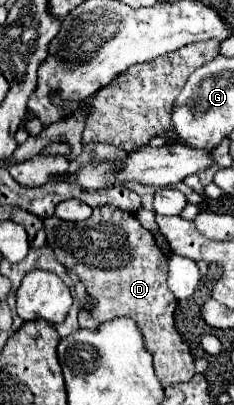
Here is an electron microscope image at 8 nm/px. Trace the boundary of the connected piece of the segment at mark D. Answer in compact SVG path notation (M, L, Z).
M105 205L93 209L93 215L81 223L69 223L61 221L59 217L47 217L45 221L47 229L47 243L55 251L55 257L59 263L63 263L69 271L73 271L87 287L87 295L97 301L97 307L91 311L79 313L79 325L83 329L99 329L99 325L115 319L115 317L131 317L137 327L141 329L145 337L145 347L153 355L153 369L157 379L163 387L185 383L193 377L193 357L189 353L187 343L175 329L175 307L177 299L167 287L167 255L157 247L155 237L137 221L133 213L121 211L117 207Z

